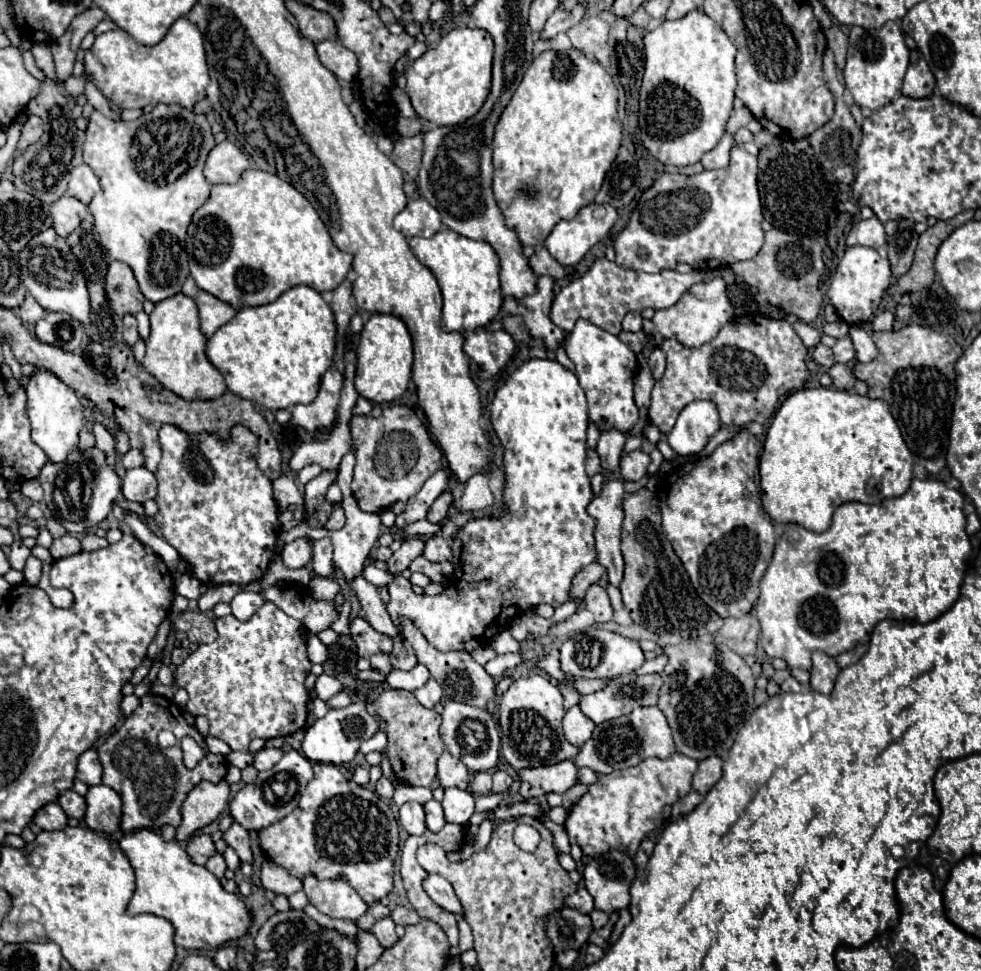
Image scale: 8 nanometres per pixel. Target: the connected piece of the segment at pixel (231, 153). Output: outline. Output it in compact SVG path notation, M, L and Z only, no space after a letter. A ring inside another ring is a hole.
M222 141L208 153L204 175L212 185L236 183L248 167L252 167L250 157L232 141Z

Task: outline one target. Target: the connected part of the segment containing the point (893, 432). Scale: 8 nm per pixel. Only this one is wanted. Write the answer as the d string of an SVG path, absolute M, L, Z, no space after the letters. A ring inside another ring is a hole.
M806 387L800 389L796 393L792 393L776 411L772 425L766 433L766 441L764 441L764 451L760 455L760 489L762 489L762 507L766 509L766 513L778 521L778 523L796 523L802 525L808 531L826 531L830 521L832 521L832 513L836 507L840 507L844 501L860 501L860 503L880 503L884 499L890 497L900 497L906 493L906 489L912 483L912 453L906 447L902 433L888 409L886 401L880 399L870 399L870 397L862 397L858 393L848 393L848 391L840 391L834 387Z

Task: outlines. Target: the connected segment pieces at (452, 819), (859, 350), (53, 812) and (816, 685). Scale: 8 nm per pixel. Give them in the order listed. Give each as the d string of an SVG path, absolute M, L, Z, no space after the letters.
M446 787L444 799L442 799L442 809L444 809L444 817L448 823L466 825L470 815L474 813L474 797L470 791Z
M852 325L850 331L848 331L848 337L854 345L854 351L856 351L856 359L862 361L862 363L868 363L876 357L876 345L872 341L872 335L866 333L862 329L862 325Z
M46 803L42 809L36 811L34 815L34 823L44 829L44 831L56 831L56 829L64 829L66 827L66 813L62 811L60 805L56 803Z
M816 651L816 653L812 653L810 673L812 673L812 679L810 679L812 689L818 691L818 693L828 695L834 689L834 681L840 673L840 667L836 665L836 661L832 657L828 657L822 651Z

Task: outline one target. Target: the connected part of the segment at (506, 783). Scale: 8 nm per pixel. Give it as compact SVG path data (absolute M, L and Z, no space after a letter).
M496 771L494 773L494 787L492 787L492 793L502 793L506 791L508 787L512 785L512 777L504 771Z

